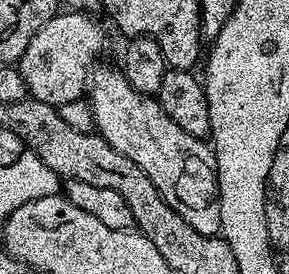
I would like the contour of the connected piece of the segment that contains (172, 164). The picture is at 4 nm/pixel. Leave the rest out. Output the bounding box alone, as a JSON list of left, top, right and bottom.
[86,68,220,237]

